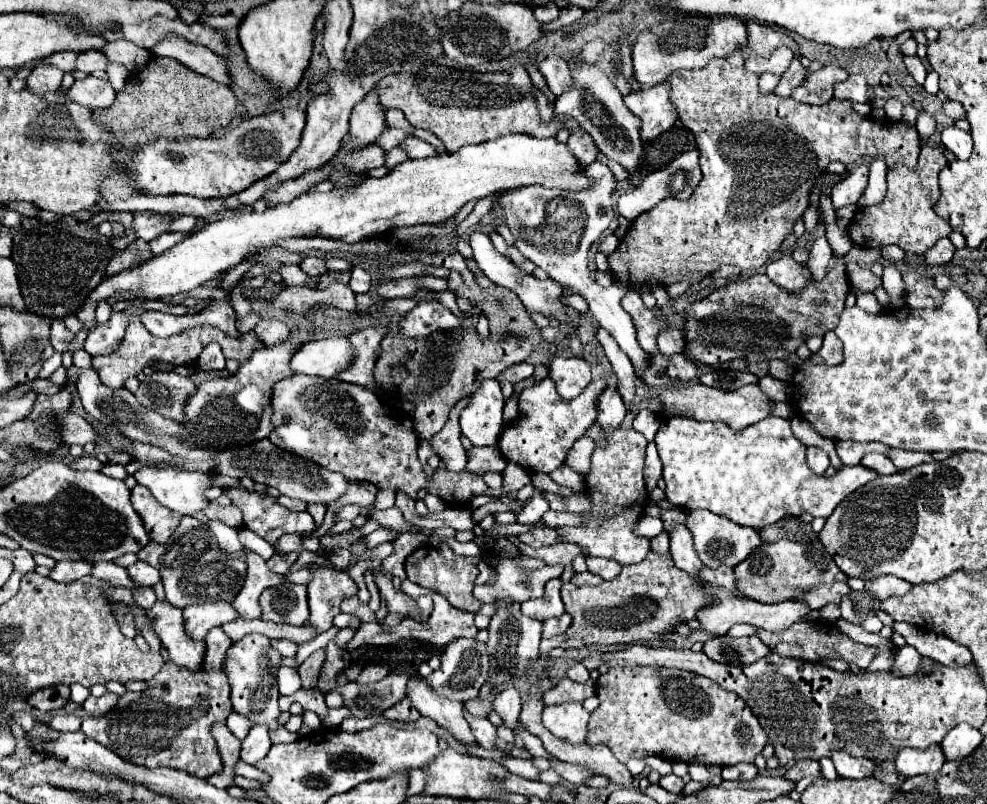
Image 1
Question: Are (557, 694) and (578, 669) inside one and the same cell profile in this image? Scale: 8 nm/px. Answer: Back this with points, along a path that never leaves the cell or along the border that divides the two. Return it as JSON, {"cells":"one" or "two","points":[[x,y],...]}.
{"cells":"two","points":[[566,677],[570,678],[573,682],[578,682],[579,684],[584,684],[584,682],[588,682],[588,680],[590,679]]}

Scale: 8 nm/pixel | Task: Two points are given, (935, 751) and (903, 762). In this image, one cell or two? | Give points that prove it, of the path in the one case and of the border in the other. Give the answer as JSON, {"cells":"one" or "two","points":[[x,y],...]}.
{"cells":"one","points":[[918,760]]}

